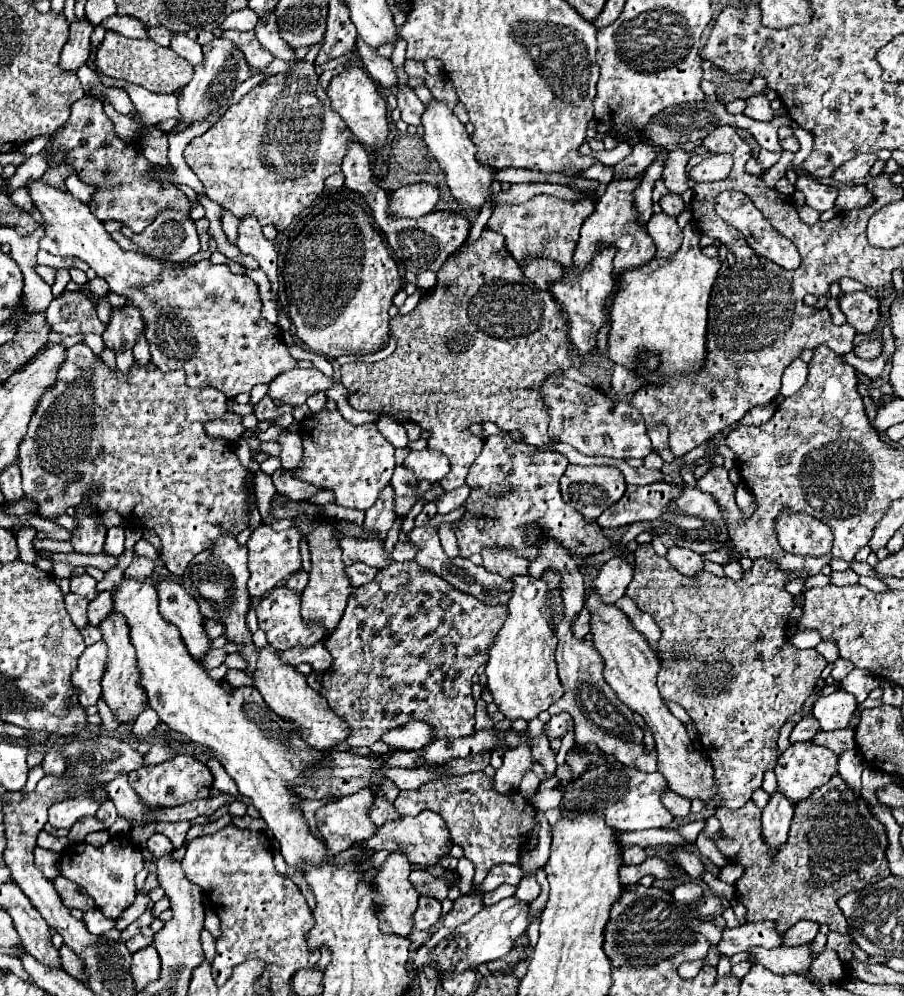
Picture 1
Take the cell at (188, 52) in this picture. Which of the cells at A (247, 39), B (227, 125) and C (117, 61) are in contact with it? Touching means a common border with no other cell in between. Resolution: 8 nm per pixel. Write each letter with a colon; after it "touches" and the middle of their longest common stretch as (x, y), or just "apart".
A: apart
B: apart
C: touches (181, 56)

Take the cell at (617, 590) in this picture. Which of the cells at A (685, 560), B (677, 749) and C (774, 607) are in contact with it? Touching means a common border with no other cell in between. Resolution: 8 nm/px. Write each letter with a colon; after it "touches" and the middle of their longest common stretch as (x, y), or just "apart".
A: apart
B: touches (600, 598)
C: touches (630, 580)

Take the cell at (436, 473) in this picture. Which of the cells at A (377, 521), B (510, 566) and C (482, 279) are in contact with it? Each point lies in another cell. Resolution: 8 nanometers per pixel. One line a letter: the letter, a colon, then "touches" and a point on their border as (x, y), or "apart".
A: apart
B: apart
C: touches (444, 455)

